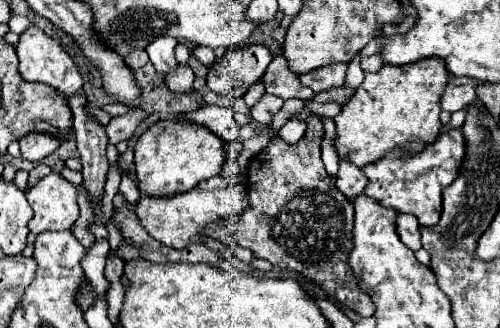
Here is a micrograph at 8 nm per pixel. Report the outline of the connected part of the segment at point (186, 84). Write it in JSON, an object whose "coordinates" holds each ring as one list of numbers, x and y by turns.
{"coordinates":[[177,65,175,71,167,77,167,87,175,91,191,91,193,87,193,71,189,65]]}

